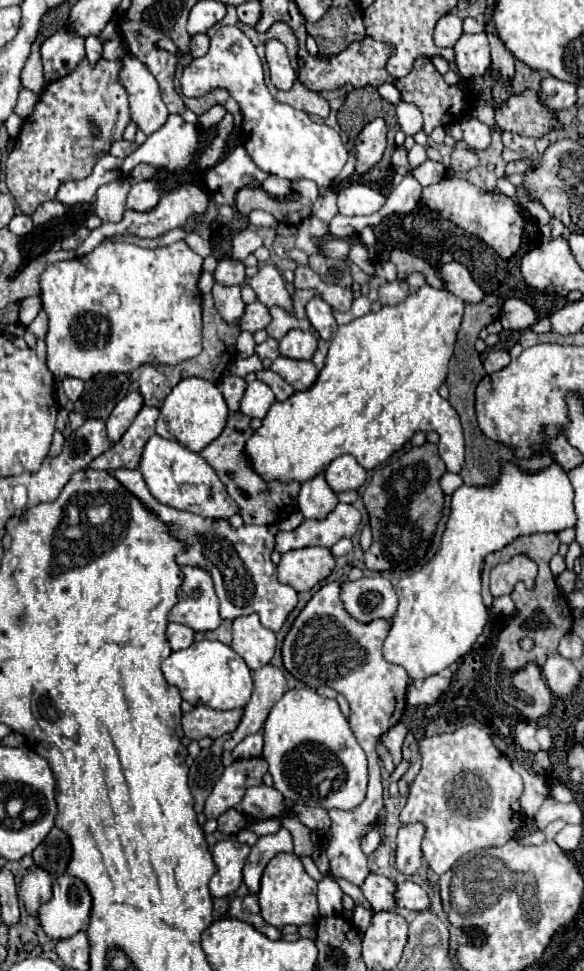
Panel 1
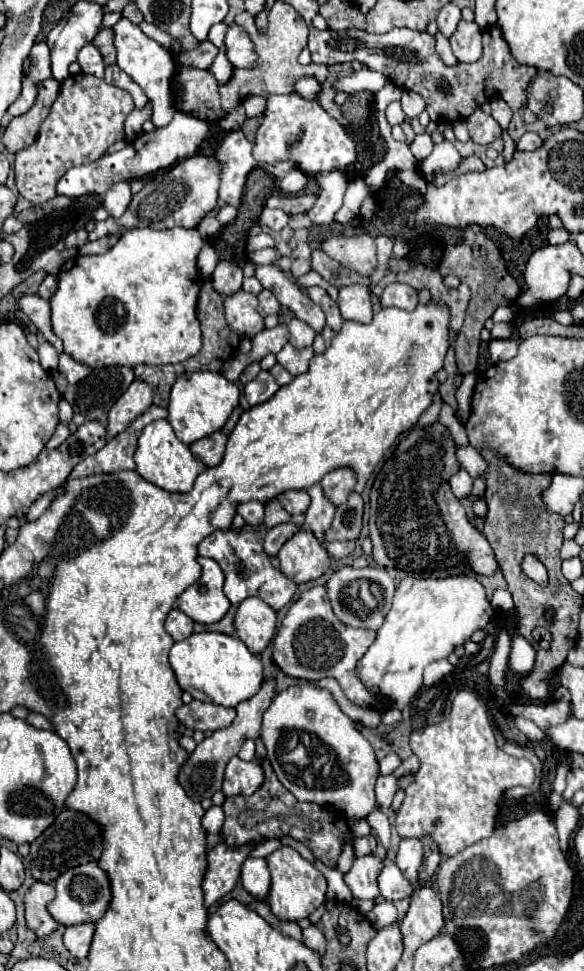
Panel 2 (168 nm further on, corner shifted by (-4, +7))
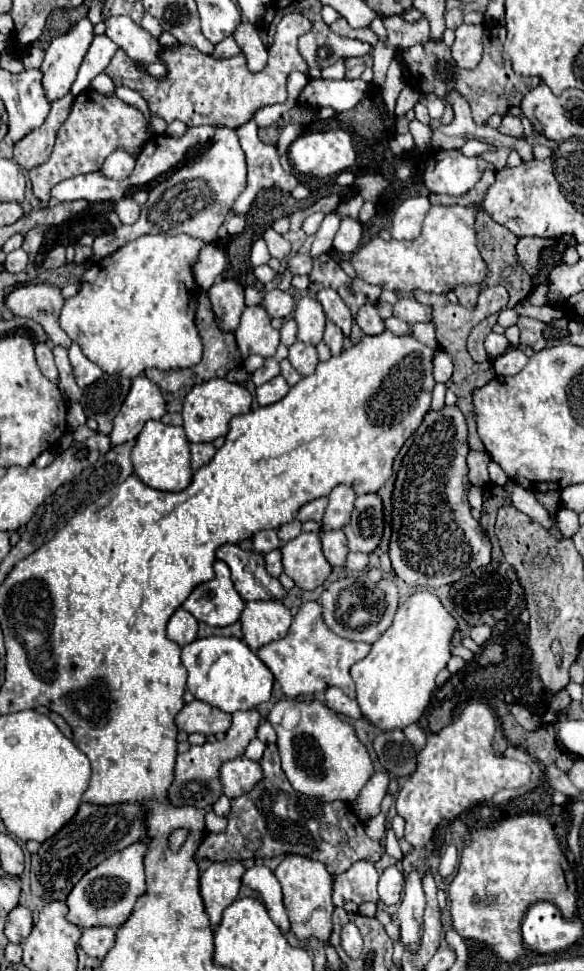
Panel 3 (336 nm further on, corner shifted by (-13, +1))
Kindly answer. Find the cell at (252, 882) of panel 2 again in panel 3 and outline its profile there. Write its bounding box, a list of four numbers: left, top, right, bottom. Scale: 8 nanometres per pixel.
[243,865,291,933]

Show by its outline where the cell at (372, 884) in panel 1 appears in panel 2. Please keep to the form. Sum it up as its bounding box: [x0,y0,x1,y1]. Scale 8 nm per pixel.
[344,853,384,899]

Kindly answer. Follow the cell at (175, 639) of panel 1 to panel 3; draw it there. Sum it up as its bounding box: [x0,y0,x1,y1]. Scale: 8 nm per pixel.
[167,607,197,647]

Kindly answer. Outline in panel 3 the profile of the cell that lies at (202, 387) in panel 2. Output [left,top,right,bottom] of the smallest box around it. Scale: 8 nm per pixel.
[183,379,253,443]

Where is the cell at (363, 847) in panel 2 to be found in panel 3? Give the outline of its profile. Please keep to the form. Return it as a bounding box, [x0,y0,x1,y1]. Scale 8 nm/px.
[195,745,383,875]

